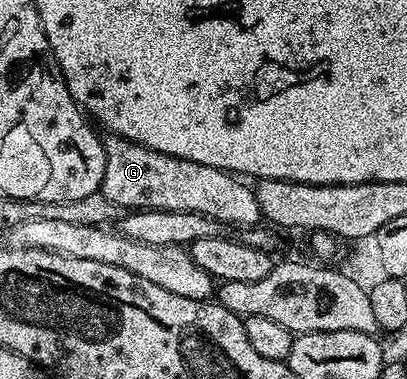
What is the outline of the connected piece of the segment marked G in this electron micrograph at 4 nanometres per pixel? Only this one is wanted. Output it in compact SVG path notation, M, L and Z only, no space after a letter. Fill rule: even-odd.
M106 136L102 138L106 153L101 197L115 208L126 212L136 210L179 210L196 212L212 218L219 224L254 228L263 221L255 187L229 170L196 164L164 152L156 152L127 138ZM123 206L123 207L122 207Z

